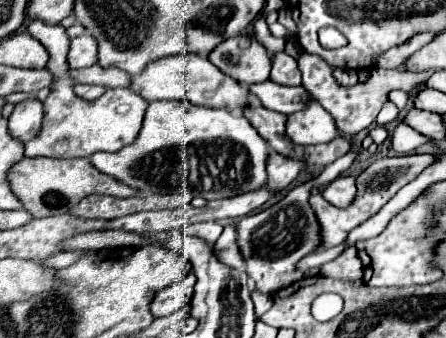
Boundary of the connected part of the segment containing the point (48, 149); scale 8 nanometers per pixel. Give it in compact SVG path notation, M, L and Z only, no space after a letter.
M32 21L28 25L28 31L50 53L48 69L54 73L54 83L50 87L52 91L50 91L48 99L44 101L42 131L24 145L24 155L26 157L42 155L42 157L56 157L56 159L90 157L96 151L118 151L124 145L130 145L142 127L142 119L144 119L148 101L144 101L140 95L136 95L130 89L108 89L96 101L80 99L72 91L70 77L66 75L68 73L66 53L68 53L68 45L70 45L66 29L60 25L46 25L42 21Z

